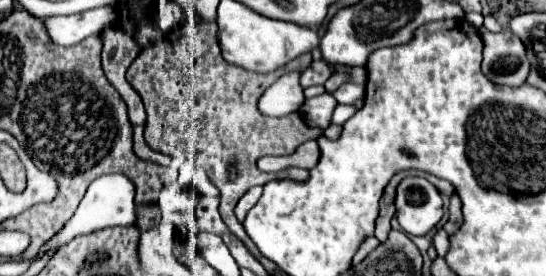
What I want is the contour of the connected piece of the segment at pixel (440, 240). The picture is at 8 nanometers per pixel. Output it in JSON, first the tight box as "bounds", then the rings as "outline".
{"bounds":[433,228,449,256],"outline":[[[439,228],[437,234],[433,236],[433,246],[435,246],[437,254],[441,254],[441,256],[445,256],[445,252],[447,252],[447,246],[449,246],[447,238],[449,238],[449,236],[447,236],[447,232],[445,232],[443,228]]]}

